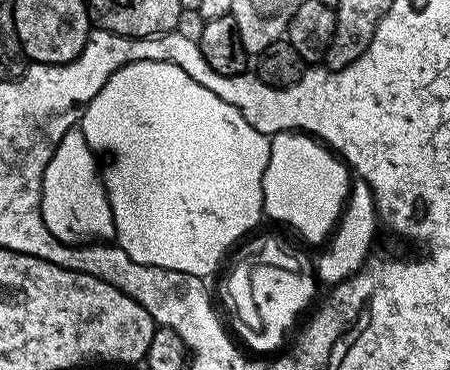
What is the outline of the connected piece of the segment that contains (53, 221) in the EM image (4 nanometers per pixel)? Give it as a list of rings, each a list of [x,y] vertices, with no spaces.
[[[74,130],[57,150],[47,178],[41,180],[41,198],[45,206],[45,218],[49,222],[49,236],[53,236],[61,248],[78,248],[85,237],[102,240],[104,236],[111,236],[109,202],[105,204],[103,180],[95,168],[99,156],[99,152],[89,152],[85,148],[83,134]]]

